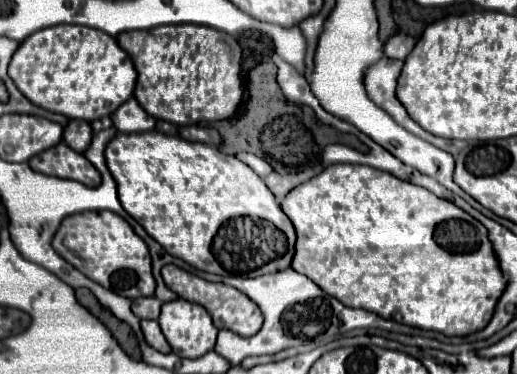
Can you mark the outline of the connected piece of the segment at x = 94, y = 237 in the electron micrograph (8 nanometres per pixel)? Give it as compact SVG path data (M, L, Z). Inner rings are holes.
M85 211L65 217L53 237L53 249L89 279L123 297L149 297L155 291L151 255L145 241L113 211Z

